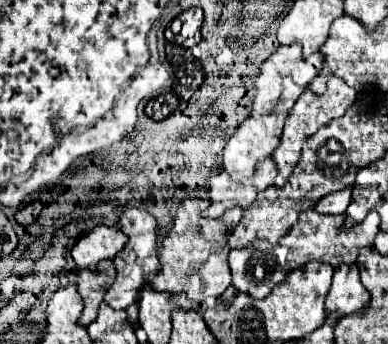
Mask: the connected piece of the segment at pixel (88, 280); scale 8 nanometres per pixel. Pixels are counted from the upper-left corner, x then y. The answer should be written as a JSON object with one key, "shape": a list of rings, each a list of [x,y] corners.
{"shape":[[[105,260],[97,270],[79,270],[77,290],[85,304],[79,320],[81,326],[87,326],[89,322],[95,320],[99,304],[103,302],[103,296],[113,284],[113,280],[115,280],[115,266],[109,260]]]}

